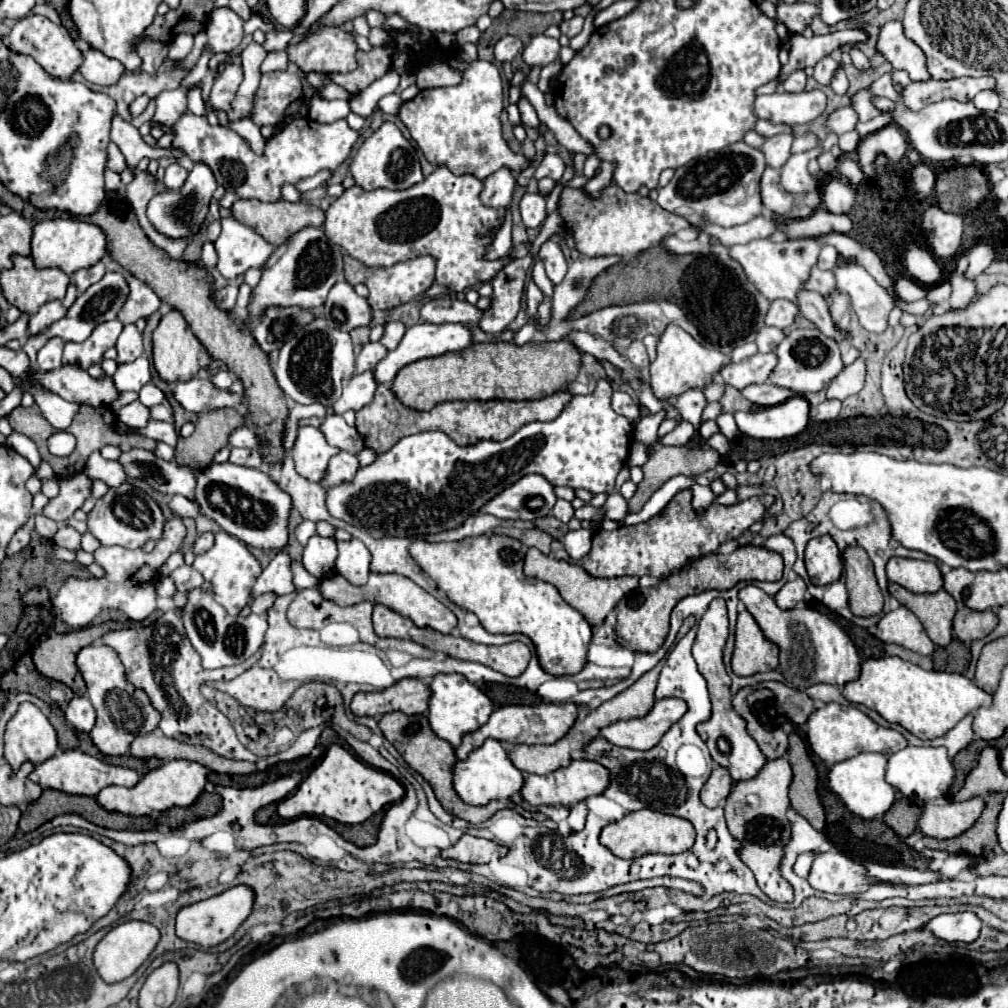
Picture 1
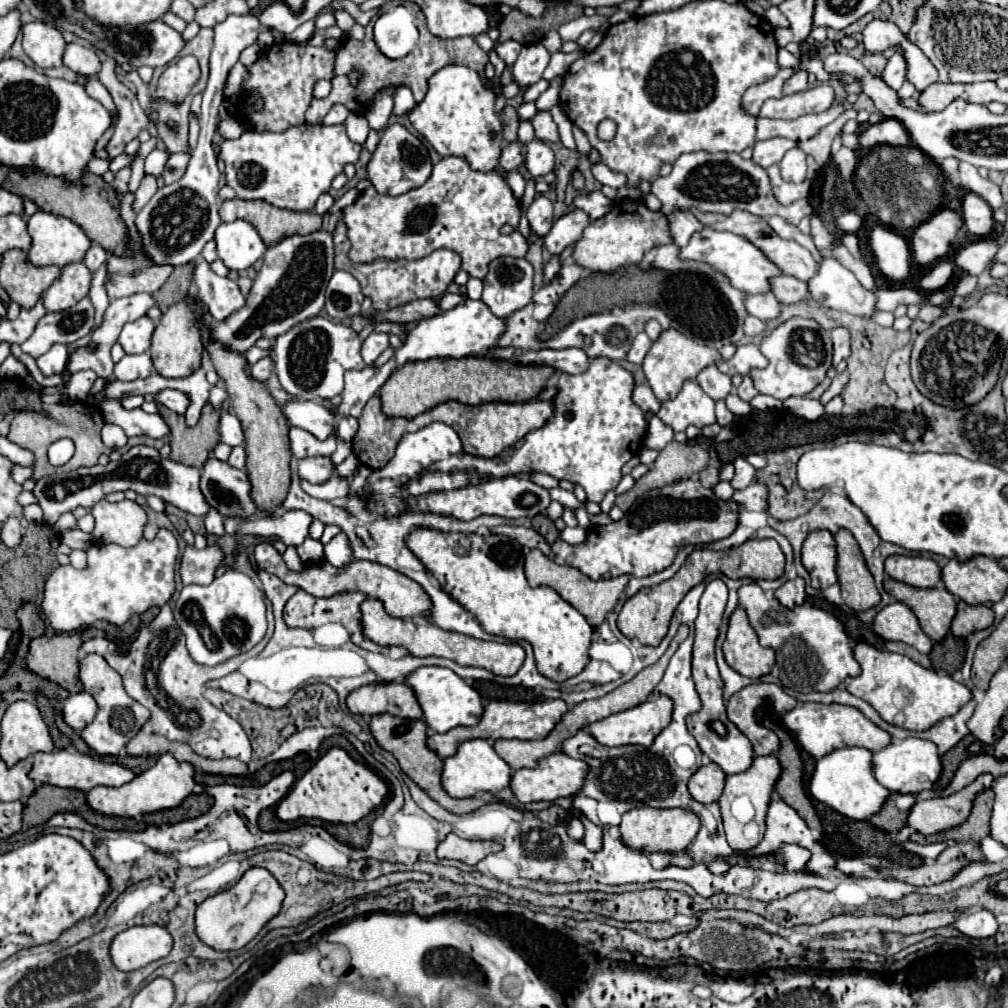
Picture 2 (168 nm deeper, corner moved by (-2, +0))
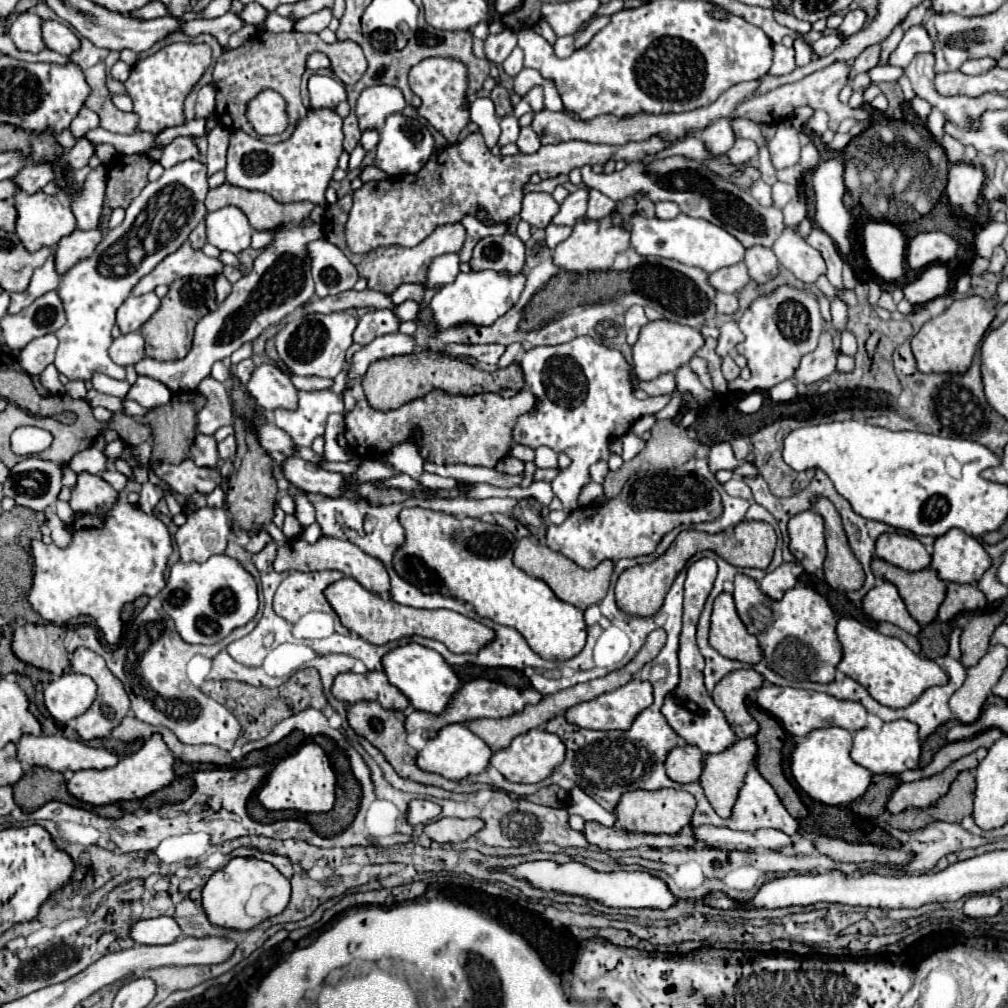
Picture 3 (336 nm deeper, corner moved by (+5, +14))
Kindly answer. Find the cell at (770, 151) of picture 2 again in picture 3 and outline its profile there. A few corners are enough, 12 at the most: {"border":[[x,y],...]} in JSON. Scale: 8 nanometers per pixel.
{"border":[[736,139],[726,155],[736,163],[758,157],[758,145],[752,139]]}

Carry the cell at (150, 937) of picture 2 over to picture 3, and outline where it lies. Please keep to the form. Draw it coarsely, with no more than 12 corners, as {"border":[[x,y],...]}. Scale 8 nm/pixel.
{"border":[[172,917],[140,919],[130,939],[168,945],[180,937]]}

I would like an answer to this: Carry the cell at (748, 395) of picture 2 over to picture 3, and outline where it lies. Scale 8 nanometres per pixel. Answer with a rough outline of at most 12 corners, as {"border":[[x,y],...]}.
{"border":[[724,357],[722,373],[726,381],[740,375],[740,367],[732,357]]}

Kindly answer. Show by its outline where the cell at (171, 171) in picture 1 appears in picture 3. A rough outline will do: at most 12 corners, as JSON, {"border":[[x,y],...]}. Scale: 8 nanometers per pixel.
{"border":[[178,137],[164,149],[164,169],[198,159],[198,147],[188,137]]}

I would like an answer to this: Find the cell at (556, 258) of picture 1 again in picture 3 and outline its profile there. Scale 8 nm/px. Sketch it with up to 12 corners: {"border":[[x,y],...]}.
{"border":[[588,191],[570,193],[552,225],[574,227],[586,215]]}

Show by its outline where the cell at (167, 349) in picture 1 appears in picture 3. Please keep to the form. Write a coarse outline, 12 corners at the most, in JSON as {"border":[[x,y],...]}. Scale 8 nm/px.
{"border":[[212,277],[176,279],[142,325],[146,355],[186,357],[216,309]]}

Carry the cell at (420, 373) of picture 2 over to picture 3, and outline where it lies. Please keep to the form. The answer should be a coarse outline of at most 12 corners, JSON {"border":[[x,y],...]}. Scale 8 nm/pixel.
{"border":[[430,349],[374,361],[362,381],[380,411],[442,389],[520,391],[520,363],[488,373]]}

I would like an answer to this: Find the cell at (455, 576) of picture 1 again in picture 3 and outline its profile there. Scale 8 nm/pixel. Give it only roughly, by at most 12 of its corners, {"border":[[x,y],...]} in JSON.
{"border":[[402,509],[404,579],[576,657],[584,613],[512,563],[494,523]]}

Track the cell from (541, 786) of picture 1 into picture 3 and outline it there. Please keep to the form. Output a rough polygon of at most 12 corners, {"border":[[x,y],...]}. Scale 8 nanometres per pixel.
{"border":[[532,729],[490,765],[512,783],[540,783],[566,757],[558,735]]}

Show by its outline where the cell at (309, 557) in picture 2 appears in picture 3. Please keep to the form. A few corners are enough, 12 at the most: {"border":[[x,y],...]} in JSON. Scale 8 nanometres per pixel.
{"border":[[286,515],[282,531],[290,541],[302,537],[302,525]]}

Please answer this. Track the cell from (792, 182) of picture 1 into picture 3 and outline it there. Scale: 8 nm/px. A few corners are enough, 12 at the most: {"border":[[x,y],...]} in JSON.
{"border":[[778,127],[768,147],[776,169],[800,161],[798,133]]}

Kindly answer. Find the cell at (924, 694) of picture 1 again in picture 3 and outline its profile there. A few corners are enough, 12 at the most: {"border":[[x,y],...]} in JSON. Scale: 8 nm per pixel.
{"border":[[840,619],[838,669],[880,705],[948,683],[900,639]]}

